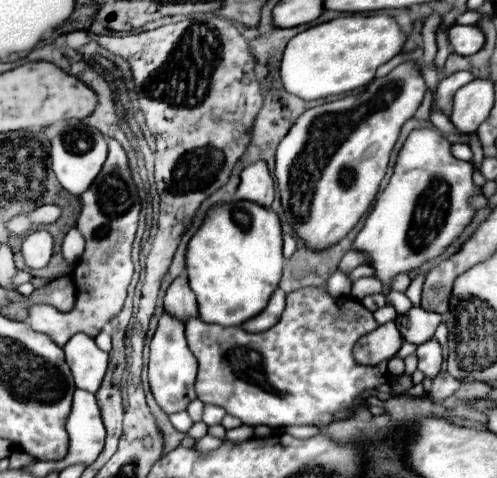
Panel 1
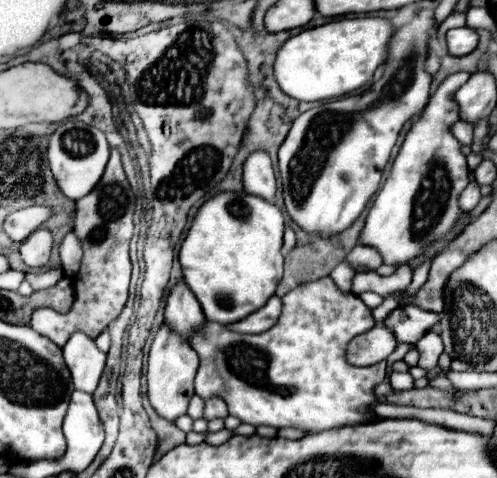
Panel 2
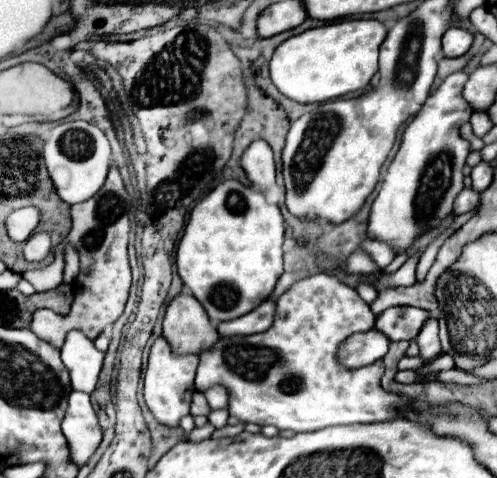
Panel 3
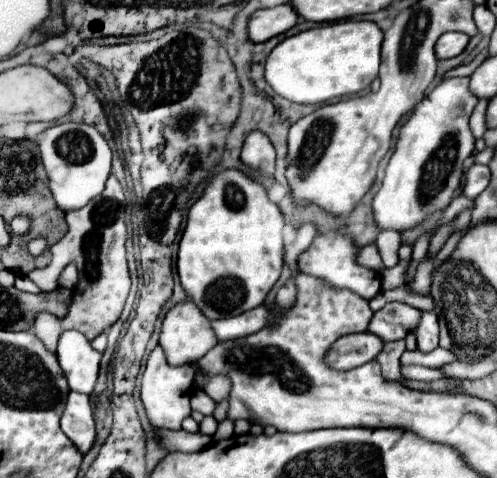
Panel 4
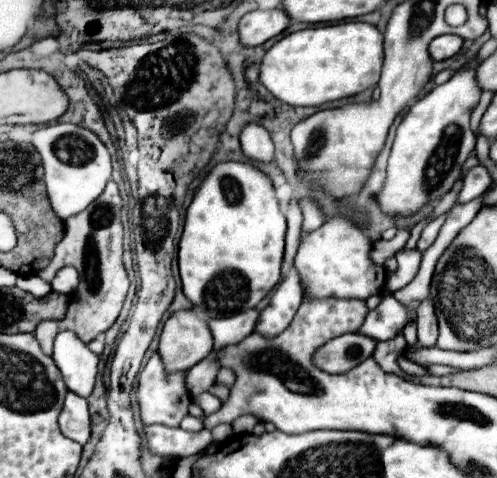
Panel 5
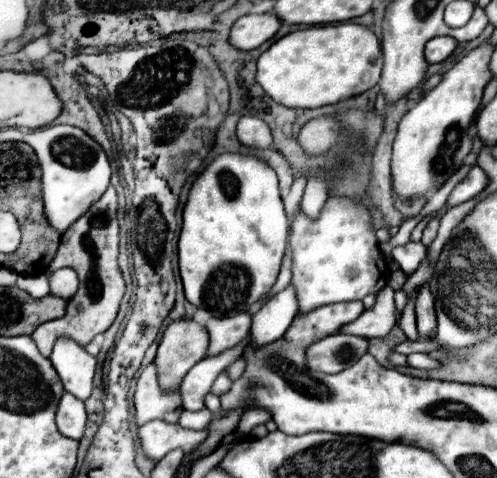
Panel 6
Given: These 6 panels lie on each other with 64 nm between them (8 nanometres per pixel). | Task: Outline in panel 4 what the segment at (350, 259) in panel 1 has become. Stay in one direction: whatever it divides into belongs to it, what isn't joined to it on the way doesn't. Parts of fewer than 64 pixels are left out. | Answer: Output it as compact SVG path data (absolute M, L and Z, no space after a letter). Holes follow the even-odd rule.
M380 232L374 240L385 268L394 267L398 261L398 250L402 244L400 234L397 232Z

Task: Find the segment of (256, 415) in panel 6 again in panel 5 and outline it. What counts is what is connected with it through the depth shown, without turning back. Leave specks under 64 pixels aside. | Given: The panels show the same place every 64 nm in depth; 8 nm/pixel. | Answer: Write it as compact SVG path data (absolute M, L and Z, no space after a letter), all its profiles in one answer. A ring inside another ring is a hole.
M242 416L242 418L238 418L236 422L232 422L232 426L236 426L234 432L242 434L242 432L252 432L252 426L254 426L256 422L258 422L258 420L252 418L252 416Z

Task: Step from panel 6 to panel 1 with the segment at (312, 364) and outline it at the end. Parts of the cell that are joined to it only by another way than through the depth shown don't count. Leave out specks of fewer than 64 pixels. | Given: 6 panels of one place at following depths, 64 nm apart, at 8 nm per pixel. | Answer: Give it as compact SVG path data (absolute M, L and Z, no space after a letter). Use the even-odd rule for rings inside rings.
M388 322L378 326L374 332L370 332L370 336L364 336L356 344L354 356L356 362L360 364L380 364L382 360L390 360L392 356L396 356L402 344L404 338L400 330L396 328L394 322Z

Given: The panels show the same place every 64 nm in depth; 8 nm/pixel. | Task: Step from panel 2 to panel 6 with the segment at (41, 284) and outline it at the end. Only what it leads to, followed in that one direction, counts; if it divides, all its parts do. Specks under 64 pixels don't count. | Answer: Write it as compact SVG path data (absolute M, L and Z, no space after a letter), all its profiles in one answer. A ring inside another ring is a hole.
M108 186L104 196L88 208L84 216L80 216L62 236L62 242L58 246L58 252L54 260L49 264L46 273L49 275L54 271L70 266L78 272L80 288L78 292L68 300L68 308L64 318L44 322L40 324L32 338L36 340L40 352L44 356L50 356L52 346L56 342L56 336L72 336L80 346L86 346L92 342L92 338L100 332L106 332L110 324L114 322L122 296L126 292L126 282L122 278L122 272L118 268L118 240L120 240L120 226L116 220L118 212L118 196L114 186Z

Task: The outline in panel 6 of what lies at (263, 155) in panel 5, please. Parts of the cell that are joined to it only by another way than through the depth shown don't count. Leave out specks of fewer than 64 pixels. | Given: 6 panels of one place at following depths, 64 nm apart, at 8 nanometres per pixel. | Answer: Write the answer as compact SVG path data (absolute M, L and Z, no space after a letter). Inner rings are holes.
M244 116L244 120L238 122L238 140L248 148L266 150L272 146L272 134L268 124L256 116Z

